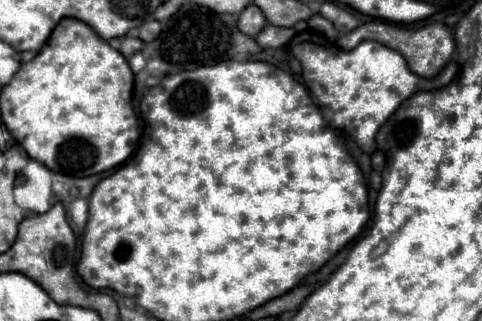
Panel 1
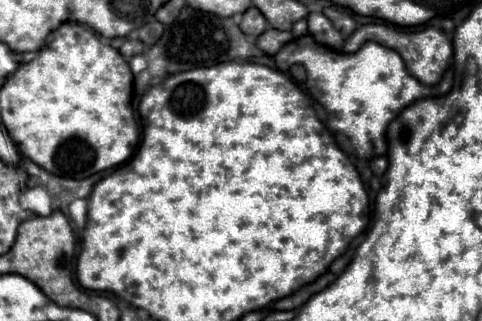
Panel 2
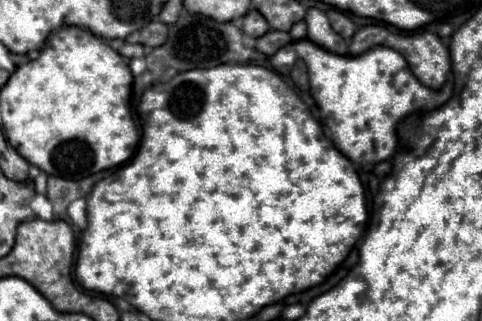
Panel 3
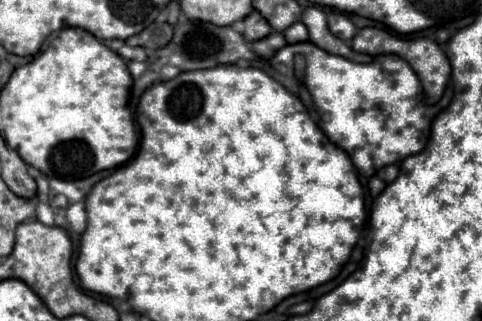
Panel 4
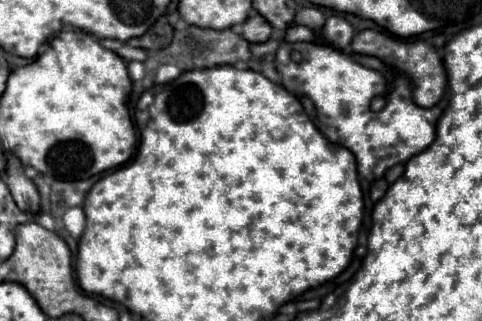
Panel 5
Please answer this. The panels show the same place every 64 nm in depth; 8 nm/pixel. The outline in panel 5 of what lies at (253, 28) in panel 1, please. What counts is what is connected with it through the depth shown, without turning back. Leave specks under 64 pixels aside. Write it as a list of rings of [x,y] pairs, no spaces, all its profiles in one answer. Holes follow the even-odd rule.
[[[254,14],[244,22],[244,34],[242,34],[248,42],[268,42],[272,36],[272,26],[260,16]]]

